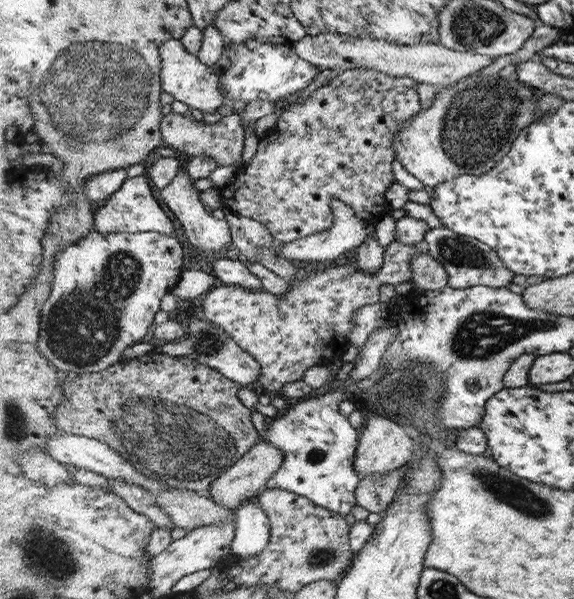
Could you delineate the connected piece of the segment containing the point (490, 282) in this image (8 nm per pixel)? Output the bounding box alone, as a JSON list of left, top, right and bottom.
[424,226,514,289]

